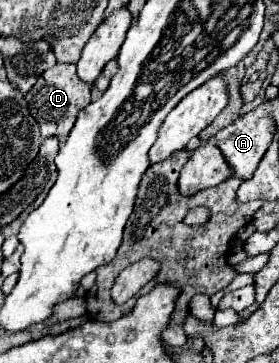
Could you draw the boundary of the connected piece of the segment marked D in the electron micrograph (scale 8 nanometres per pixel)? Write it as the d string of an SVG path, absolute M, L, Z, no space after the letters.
M55 64L39 76L35 86L25 94L25 100L29 104L31 116L41 128L41 138L63 138L71 132L79 110L83 110L91 102L91 86L87 82L79 82L75 64Z

